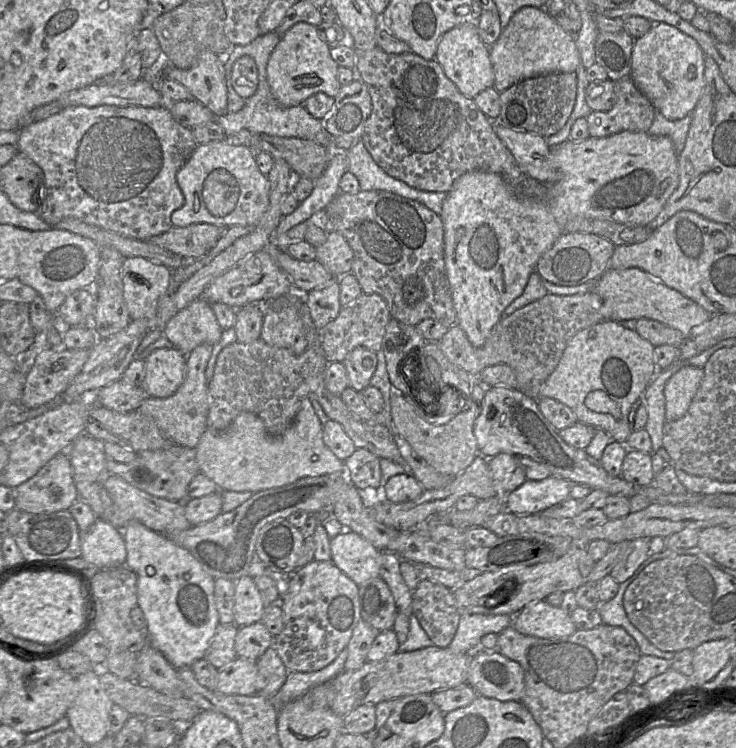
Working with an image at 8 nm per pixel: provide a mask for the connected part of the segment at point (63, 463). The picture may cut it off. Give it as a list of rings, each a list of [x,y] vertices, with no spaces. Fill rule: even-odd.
[[[59,453],[33,477],[14,488],[15,508],[33,514],[69,510],[77,501],[68,454]]]

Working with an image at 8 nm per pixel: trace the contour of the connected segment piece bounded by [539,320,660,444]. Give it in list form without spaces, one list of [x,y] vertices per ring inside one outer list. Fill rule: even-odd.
[[[603,320],[595,325],[577,332],[567,343],[555,370],[550,374],[539,390],[539,397],[555,399],[569,407],[579,422],[602,429],[614,441],[625,444],[632,430],[629,427],[628,414],[632,405],[644,395],[644,391],[652,382],[660,369],[654,361],[654,346],[643,339],[635,330],[623,327],[620,321]],[[601,390],[605,392],[619,407],[621,418],[616,419],[611,413],[600,413],[589,409],[585,399],[589,392]]]

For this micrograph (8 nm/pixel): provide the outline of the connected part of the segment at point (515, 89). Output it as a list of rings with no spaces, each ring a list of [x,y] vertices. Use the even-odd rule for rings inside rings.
[[[575,71],[549,73],[521,80],[500,92],[499,121],[506,127],[548,137],[558,132],[570,117],[577,92]]]

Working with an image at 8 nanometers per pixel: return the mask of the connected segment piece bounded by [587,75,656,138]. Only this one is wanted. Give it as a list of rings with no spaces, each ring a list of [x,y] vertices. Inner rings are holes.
[[[630,75],[613,81],[616,101],[608,111],[591,111],[587,116],[589,136],[593,138],[607,137],[622,131],[648,132],[656,109],[636,87]]]

